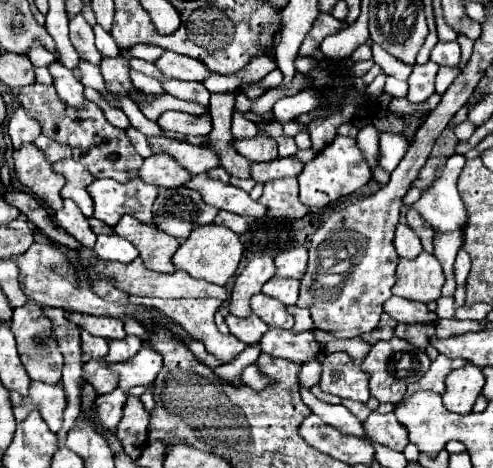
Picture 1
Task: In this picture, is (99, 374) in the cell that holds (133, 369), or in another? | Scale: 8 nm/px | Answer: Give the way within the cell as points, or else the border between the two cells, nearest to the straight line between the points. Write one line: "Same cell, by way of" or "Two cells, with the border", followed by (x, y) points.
Two cells, with the border (107, 363), (109, 369), (112, 369), (112, 372), (115, 372), (119, 376), (118, 387)

